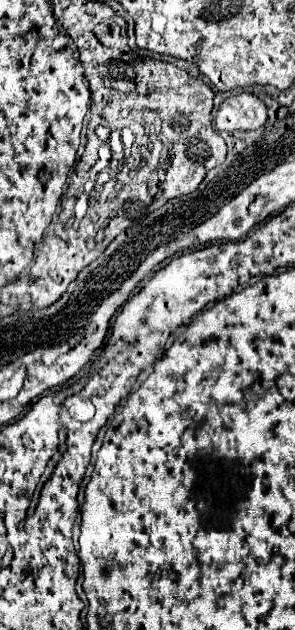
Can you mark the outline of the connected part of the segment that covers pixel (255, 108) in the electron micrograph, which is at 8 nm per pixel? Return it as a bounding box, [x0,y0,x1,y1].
[215,92,267,132]

